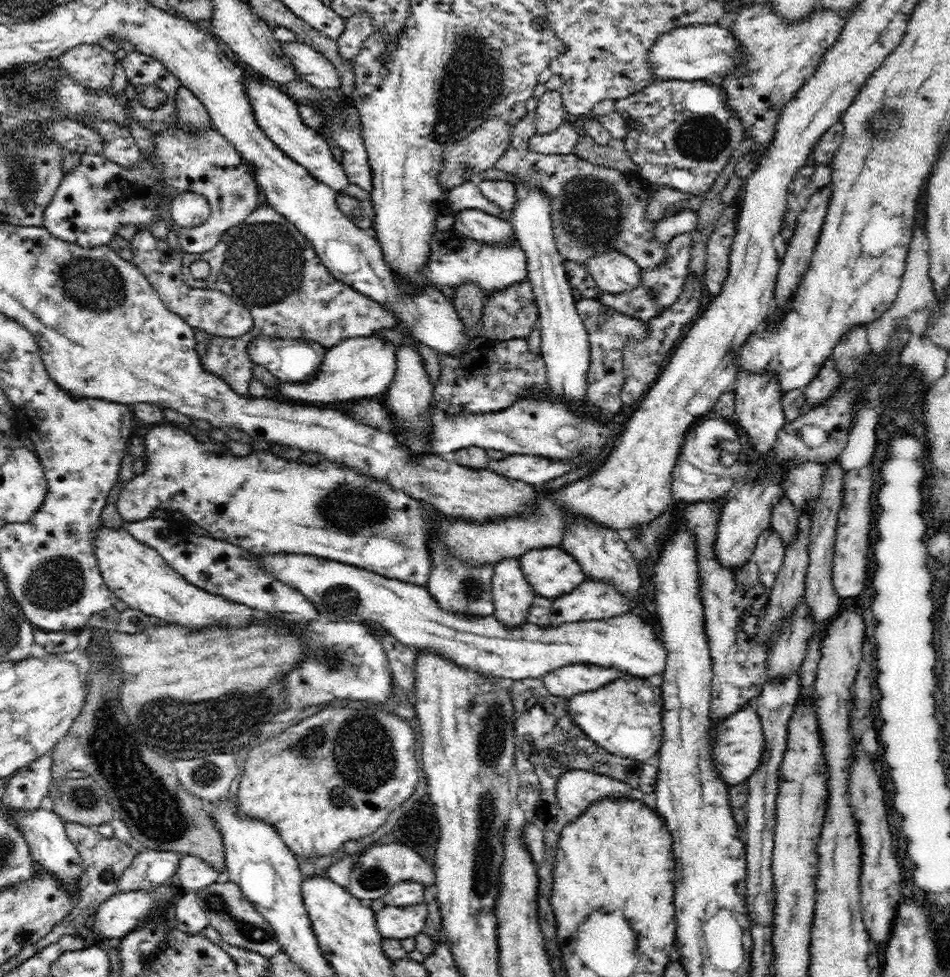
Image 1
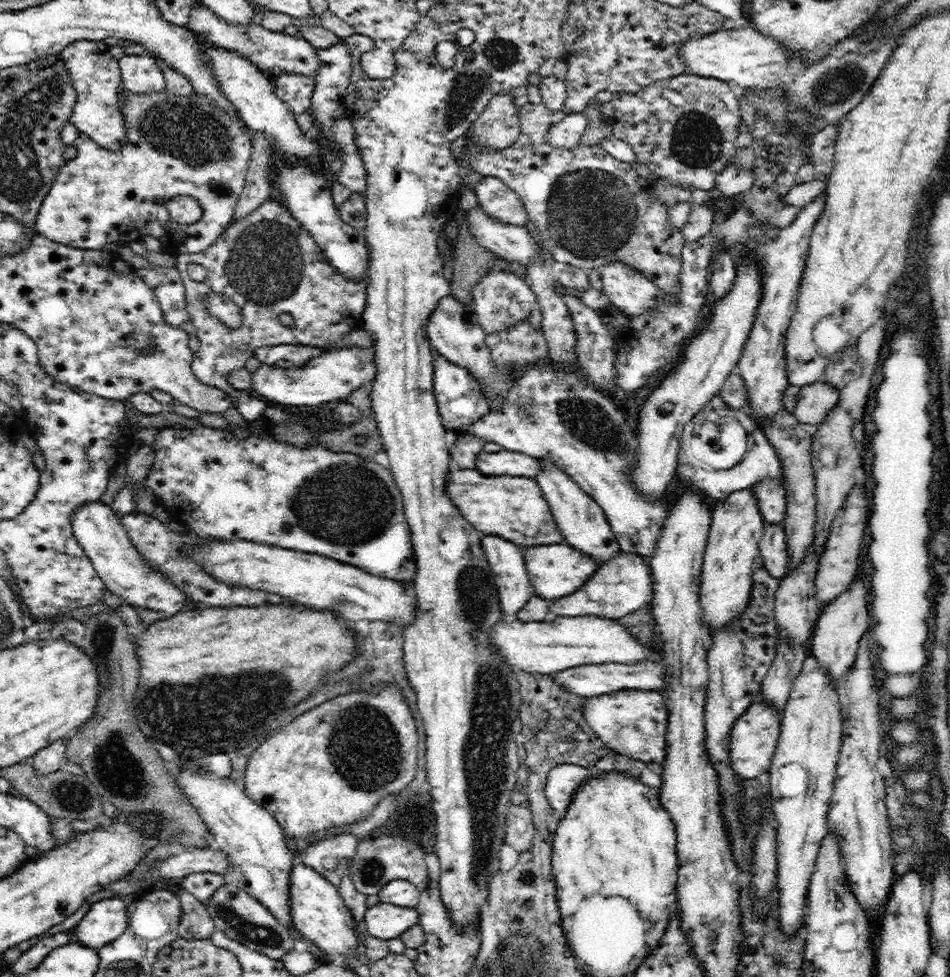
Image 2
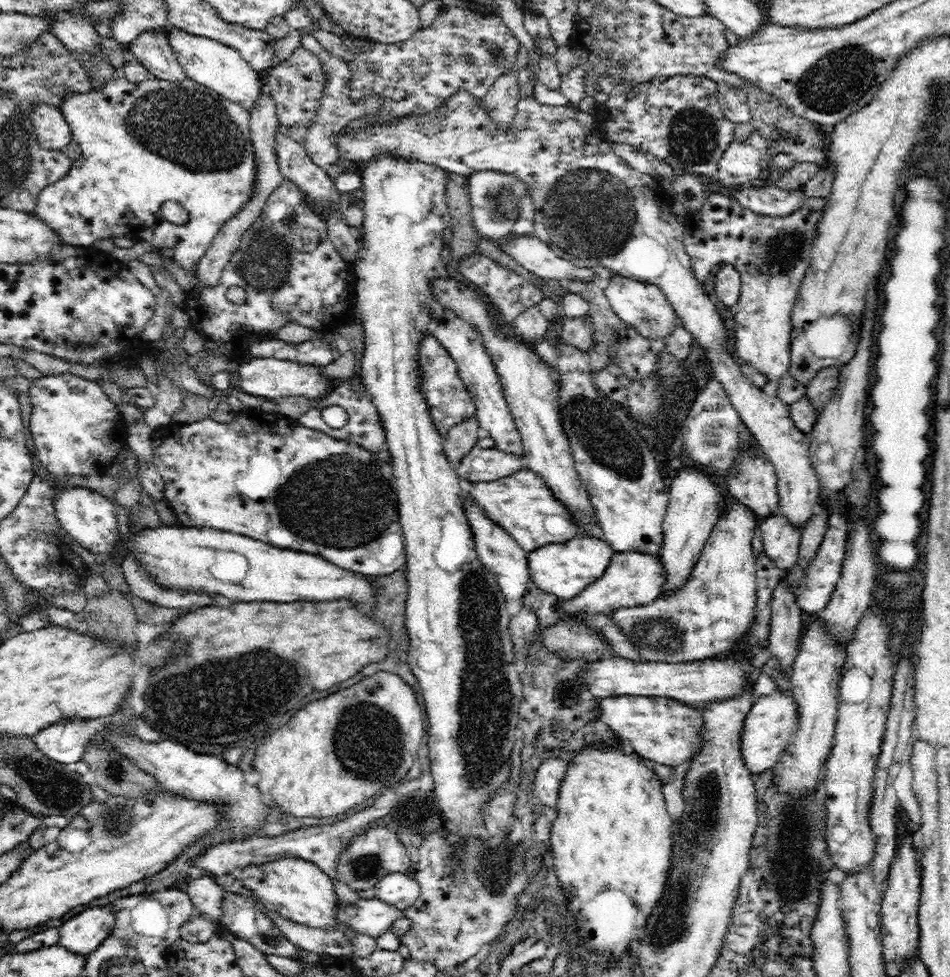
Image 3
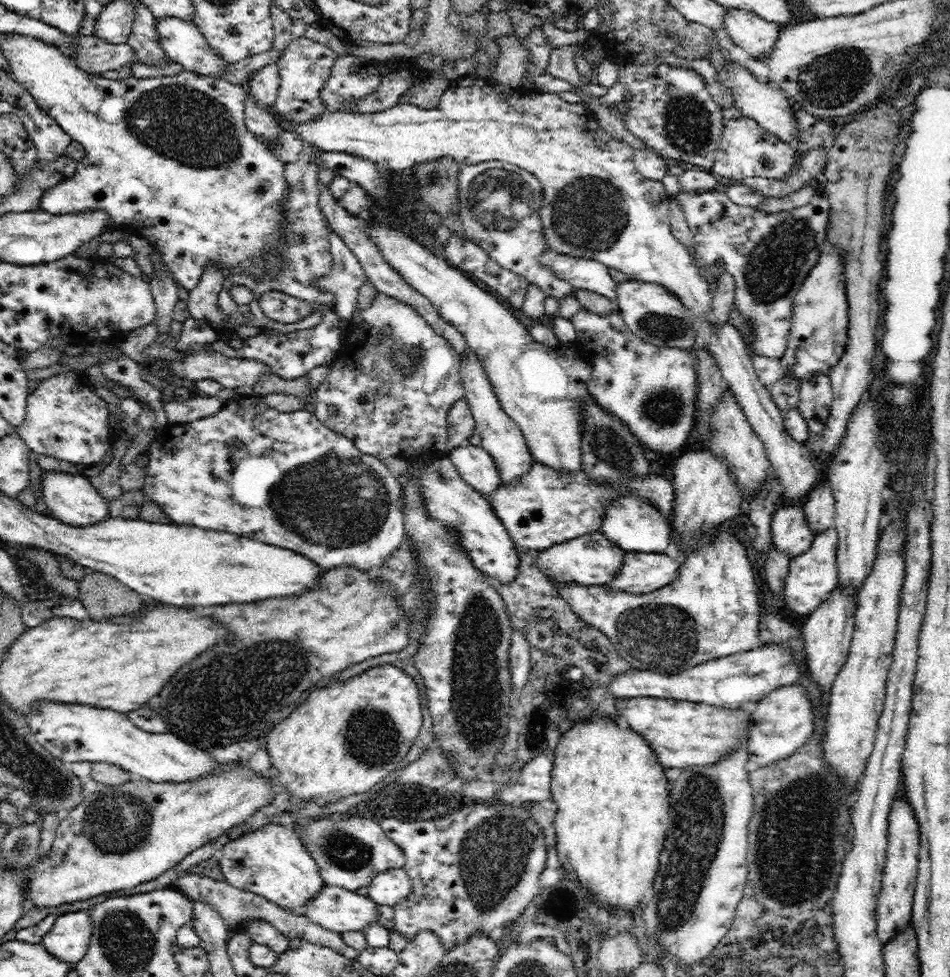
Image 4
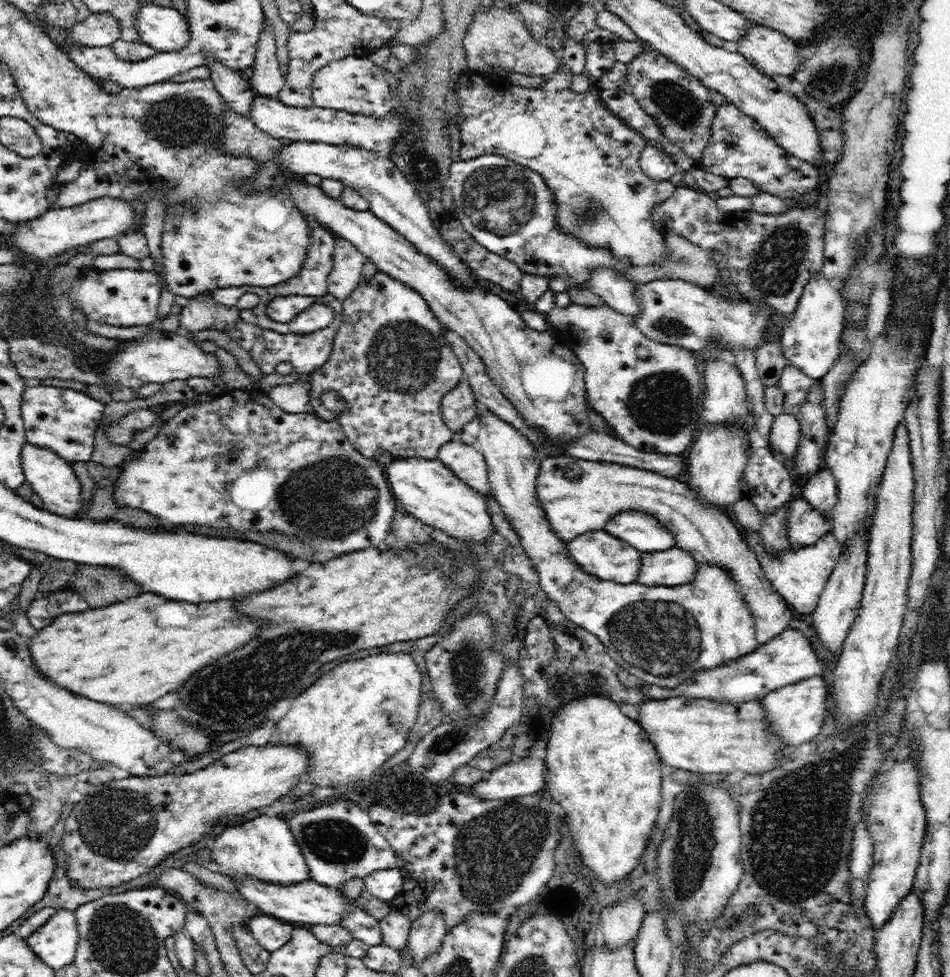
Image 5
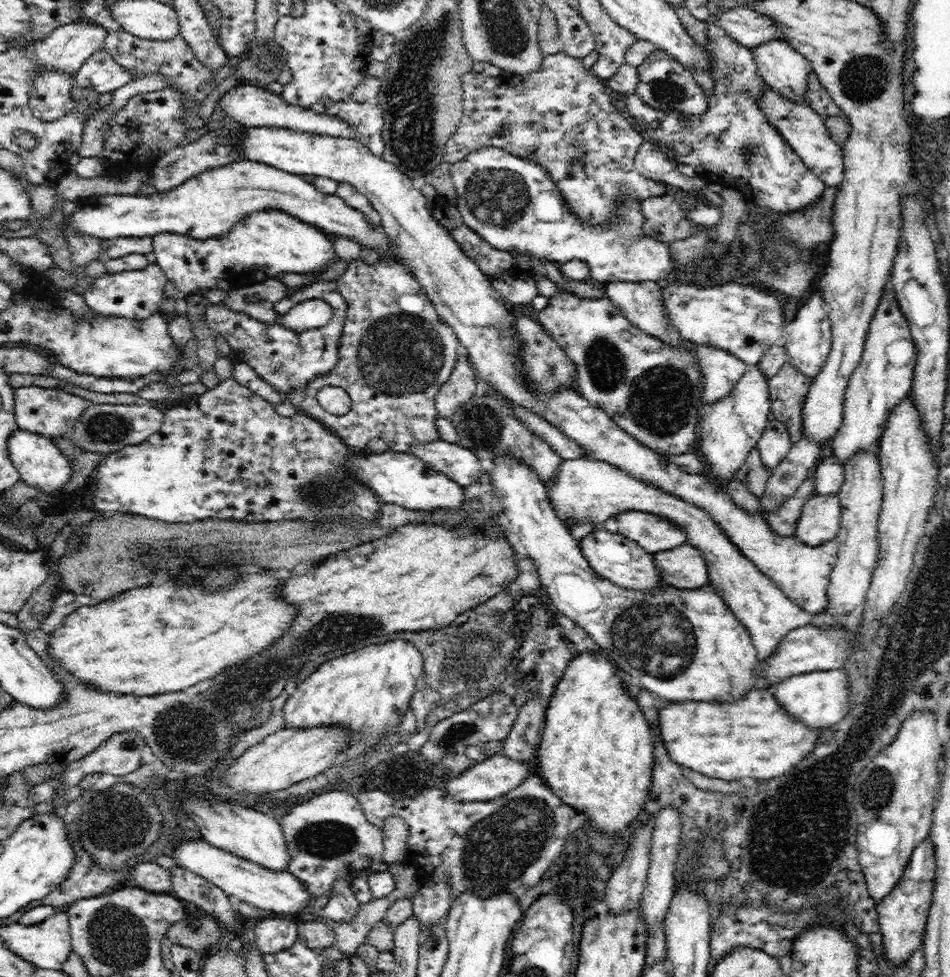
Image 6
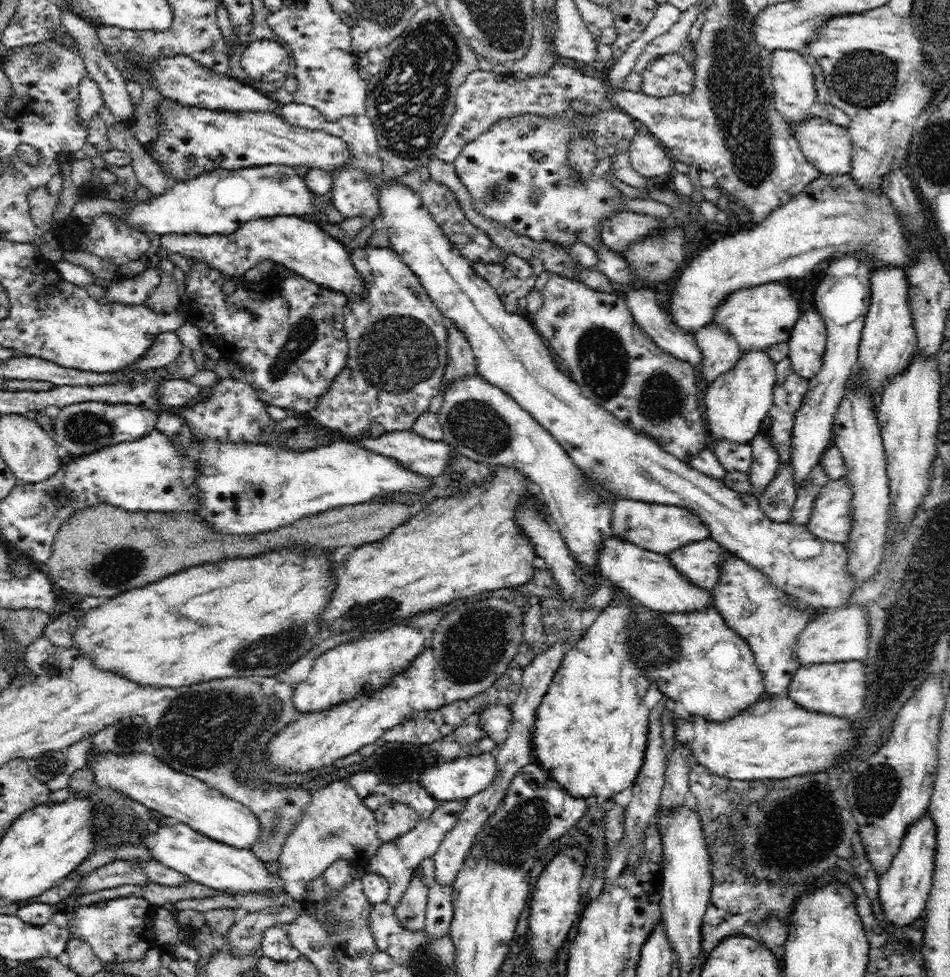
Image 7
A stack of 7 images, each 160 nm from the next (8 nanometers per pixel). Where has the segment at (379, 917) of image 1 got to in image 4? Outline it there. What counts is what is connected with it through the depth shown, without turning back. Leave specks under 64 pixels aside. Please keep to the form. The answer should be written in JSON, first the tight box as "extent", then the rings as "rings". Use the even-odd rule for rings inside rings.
{"extent":[297,885,378,932],"rings":[[[328,885],[316,899],[310,900],[297,914],[304,914],[326,930],[356,932],[378,921],[378,905],[367,896]]]}

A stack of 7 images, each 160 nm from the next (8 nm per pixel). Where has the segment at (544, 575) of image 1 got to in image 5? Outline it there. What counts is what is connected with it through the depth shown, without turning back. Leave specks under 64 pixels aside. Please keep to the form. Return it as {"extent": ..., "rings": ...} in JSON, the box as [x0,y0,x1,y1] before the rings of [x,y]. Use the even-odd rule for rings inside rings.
{"extent":[567,529,641,584],"rings":[[[605,529],[588,531],[567,542],[568,554],[576,564],[586,572],[602,580],[614,581],[620,584],[636,583],[641,565],[640,551],[630,546],[629,542],[612,536]]]}

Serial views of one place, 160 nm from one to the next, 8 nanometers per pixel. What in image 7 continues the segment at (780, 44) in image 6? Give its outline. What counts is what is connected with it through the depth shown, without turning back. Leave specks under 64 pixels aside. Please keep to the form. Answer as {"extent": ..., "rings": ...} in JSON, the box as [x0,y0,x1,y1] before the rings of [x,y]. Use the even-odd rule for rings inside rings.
{"extent":[769,50,817,124],"rings":[[[773,50],[771,59],[769,73],[773,80],[775,105],[778,112],[788,121],[788,124],[800,124],[807,121],[807,118],[812,117],[810,106],[817,102],[813,69],[806,63],[804,55],[795,50]]]}

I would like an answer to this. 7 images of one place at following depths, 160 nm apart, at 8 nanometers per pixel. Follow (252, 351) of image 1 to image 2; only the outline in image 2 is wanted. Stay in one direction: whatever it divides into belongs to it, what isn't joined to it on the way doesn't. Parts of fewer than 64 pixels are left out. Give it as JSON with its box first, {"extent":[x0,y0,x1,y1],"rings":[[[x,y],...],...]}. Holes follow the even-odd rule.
{"extent":[254,344,324,368],"rings":[[[282,344],[258,348],[255,350],[254,356],[260,360],[261,364],[280,368],[295,368],[304,366],[310,359],[320,356],[323,352],[324,349],[321,347]]]}

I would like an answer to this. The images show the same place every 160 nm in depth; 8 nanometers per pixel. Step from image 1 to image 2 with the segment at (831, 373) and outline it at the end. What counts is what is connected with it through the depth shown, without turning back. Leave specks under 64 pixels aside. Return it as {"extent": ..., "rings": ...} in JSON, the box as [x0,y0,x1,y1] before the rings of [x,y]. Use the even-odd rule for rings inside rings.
{"extent":[794,379,838,428],"rings":[[[824,379],[812,385],[801,387],[794,417],[803,425],[815,428],[837,406],[838,389],[830,386]]]}

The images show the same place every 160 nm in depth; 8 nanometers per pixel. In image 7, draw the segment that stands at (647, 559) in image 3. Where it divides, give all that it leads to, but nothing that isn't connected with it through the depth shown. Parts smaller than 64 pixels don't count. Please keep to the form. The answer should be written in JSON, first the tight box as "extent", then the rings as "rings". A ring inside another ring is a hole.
{"extent":[668,537,726,591],"rings":[[[708,537],[678,548],[668,557],[674,568],[692,584],[710,591],[719,581],[721,564],[726,555],[726,549]]]}

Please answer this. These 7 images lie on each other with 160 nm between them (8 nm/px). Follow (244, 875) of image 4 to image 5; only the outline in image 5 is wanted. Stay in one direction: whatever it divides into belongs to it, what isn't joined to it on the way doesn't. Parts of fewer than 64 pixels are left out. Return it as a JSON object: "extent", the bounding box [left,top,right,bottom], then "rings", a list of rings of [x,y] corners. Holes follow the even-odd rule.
{"extent":[209,816,309,885],"rings":[[[258,816],[238,826],[228,826],[216,834],[209,856],[214,860],[215,870],[236,883],[244,876],[266,883],[290,885],[309,880],[308,865],[300,846],[290,832],[289,824],[279,817]]]}

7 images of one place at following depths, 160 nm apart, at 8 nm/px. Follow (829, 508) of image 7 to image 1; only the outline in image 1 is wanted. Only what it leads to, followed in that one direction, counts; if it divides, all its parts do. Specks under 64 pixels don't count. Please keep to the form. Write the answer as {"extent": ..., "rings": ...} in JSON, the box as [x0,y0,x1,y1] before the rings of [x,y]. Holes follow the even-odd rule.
{"extent":[753,526,786,588],"rings":[[[770,526],[756,541],[753,561],[759,568],[759,580],[764,586],[772,588],[783,564],[786,547],[782,537]]]}

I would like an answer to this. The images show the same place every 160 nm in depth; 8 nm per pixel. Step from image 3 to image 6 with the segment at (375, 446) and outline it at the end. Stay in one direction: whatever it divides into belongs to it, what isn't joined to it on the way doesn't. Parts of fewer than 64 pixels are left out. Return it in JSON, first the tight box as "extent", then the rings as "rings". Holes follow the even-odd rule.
{"extent":[232,257,459,453],"rings":[[[361,257],[356,258],[348,264],[346,272],[336,282],[348,309],[340,340],[339,359],[327,375],[316,377],[314,382],[308,383],[305,387],[298,390],[290,389],[286,393],[272,387],[248,364],[235,361],[232,368],[233,378],[271,404],[294,404],[300,413],[316,418],[326,428],[331,429],[352,450],[367,450],[366,444],[372,438],[382,438],[394,452],[405,453],[408,453],[412,444],[428,444],[432,440],[440,440],[440,433],[436,427],[436,418],[439,415],[435,408],[435,399],[440,386],[450,378],[456,366],[459,343],[456,334],[449,324],[440,318],[427,293],[400,261],[380,258],[376,264],[366,264]],[[323,386],[340,386],[346,390],[351,399],[351,408],[347,414],[330,414],[318,403],[317,392]]]}

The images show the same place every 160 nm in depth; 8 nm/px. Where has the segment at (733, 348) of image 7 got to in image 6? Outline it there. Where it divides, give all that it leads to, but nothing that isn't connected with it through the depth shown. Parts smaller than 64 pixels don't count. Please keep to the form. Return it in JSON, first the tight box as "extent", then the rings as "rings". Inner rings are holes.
{"extent":[692,345,745,403],"rings":[[[712,345],[692,347],[701,370],[704,384],[703,401],[714,403],[732,392],[736,382],[744,376],[745,362],[740,357]]]}

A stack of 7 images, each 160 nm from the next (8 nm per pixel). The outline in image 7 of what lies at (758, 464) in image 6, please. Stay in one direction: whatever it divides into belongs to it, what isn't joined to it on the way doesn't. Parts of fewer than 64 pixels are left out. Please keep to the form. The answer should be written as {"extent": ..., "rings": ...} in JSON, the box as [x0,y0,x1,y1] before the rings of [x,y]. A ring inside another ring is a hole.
{"extent":[712,438,752,474],"rings":[[[723,438],[722,440],[712,439],[712,448],[727,472],[739,470],[749,474],[752,466],[752,449],[749,444],[727,442]]]}

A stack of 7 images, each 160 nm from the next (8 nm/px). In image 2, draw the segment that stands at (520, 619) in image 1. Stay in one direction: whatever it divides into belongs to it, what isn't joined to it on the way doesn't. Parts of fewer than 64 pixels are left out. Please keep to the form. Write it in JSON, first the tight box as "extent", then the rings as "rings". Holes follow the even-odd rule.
{"extent":[481,534,535,619],"rings":[[[490,534],[482,536],[481,550],[495,574],[503,616],[505,619],[515,619],[516,614],[535,594],[526,574],[524,552],[516,544]]]}

